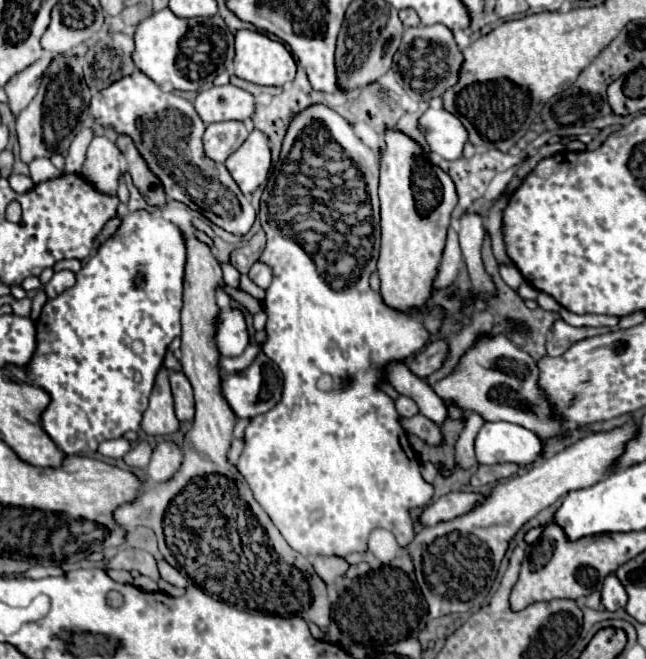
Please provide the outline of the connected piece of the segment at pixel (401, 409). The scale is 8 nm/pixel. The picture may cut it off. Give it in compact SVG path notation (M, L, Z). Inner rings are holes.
M399 396L399 398L395 400L395 408L397 408L397 412L399 412L401 416L405 416L405 418L415 416L415 414L419 412L417 404L415 404L411 398L407 398L407 396Z

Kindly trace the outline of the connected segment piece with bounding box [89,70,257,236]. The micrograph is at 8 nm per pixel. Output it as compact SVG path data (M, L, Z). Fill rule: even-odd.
M135 70L129 76L109 84L91 98L89 112L103 128L113 128L117 134L129 136L143 156L149 170L161 180L165 194L201 212L223 230L243 236L255 222L255 208L241 194L239 186L223 164L205 156L203 132L205 124L197 116L191 102L177 94L165 92L147 74Z

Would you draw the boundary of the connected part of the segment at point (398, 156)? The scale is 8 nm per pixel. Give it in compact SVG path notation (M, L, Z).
M395 128L387 130L387 148L381 154L381 250L377 274L381 280L383 302L399 312L421 310L433 294L433 282L445 248L445 236L451 212L457 204L455 184L443 172L435 170L427 154Z

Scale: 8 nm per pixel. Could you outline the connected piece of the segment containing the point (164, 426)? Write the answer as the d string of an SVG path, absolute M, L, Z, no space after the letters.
M163 366L157 372L155 378L155 388L149 398L149 406L145 410L141 428L145 434L155 434L155 436L165 436L175 432L179 426L179 420L175 418L173 412L173 398L171 398L171 388L169 388L169 370Z

